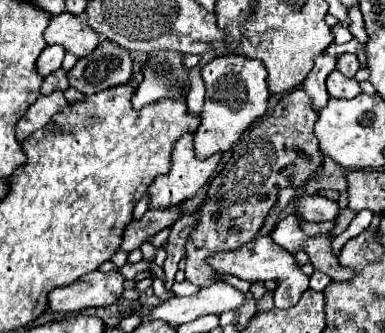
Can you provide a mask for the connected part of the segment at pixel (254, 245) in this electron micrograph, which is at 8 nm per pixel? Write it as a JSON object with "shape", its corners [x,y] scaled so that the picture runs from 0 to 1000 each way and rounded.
{"shape":[[[668,706],[657,724],[636,730],[631,742],[621,742],[610,754],[558,760],[558,766],[538,772],[538,796],[574,826],[610,826],[610,832],[652,844],[652,850],[725,838],[730,850],[714,868],[714,922],[719,928],[745,928],[745,922],[766,916],[777,904],[777,892],[797,874],[797,850],[803,850],[803,832],[782,814],[782,802],[771,802],[766,772],[745,766],[745,754],[725,754],[725,742],[714,742],[714,730],[704,730],[699,706],[688,706],[688,712]]]}

